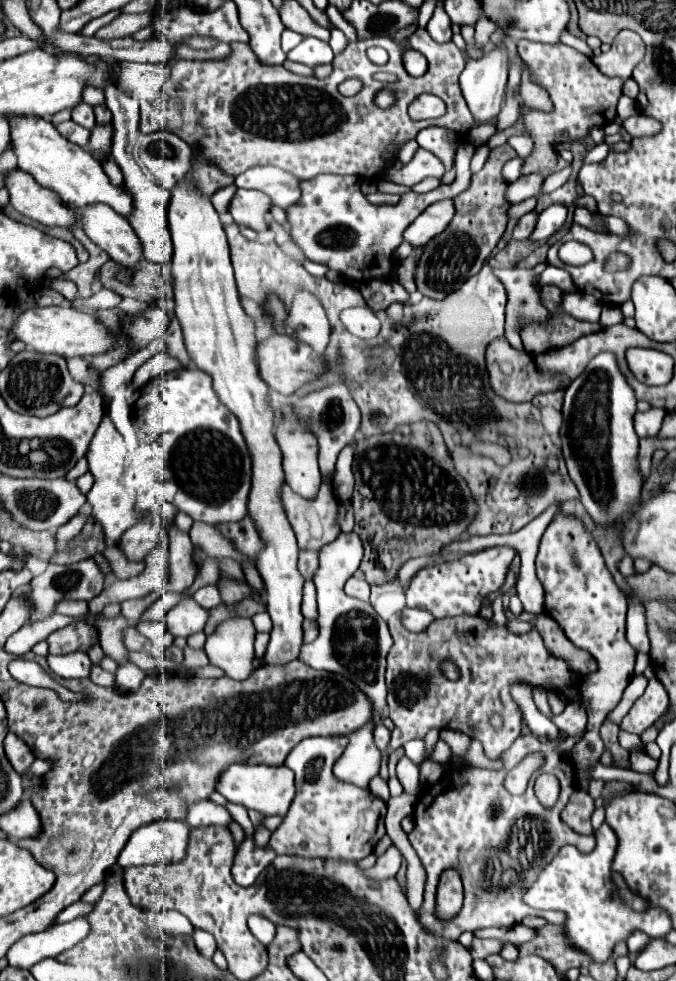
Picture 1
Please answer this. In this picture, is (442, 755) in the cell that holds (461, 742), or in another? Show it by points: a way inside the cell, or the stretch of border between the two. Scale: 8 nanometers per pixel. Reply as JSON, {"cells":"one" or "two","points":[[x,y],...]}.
{"cells":"two","points":[[439,741],[444,741],[450,747],[453,757]]}

